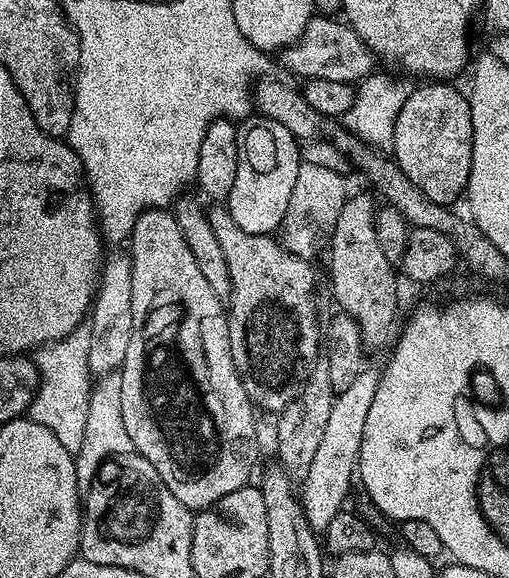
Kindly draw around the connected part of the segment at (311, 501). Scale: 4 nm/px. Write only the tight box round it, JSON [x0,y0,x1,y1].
[301,369,379,533]

